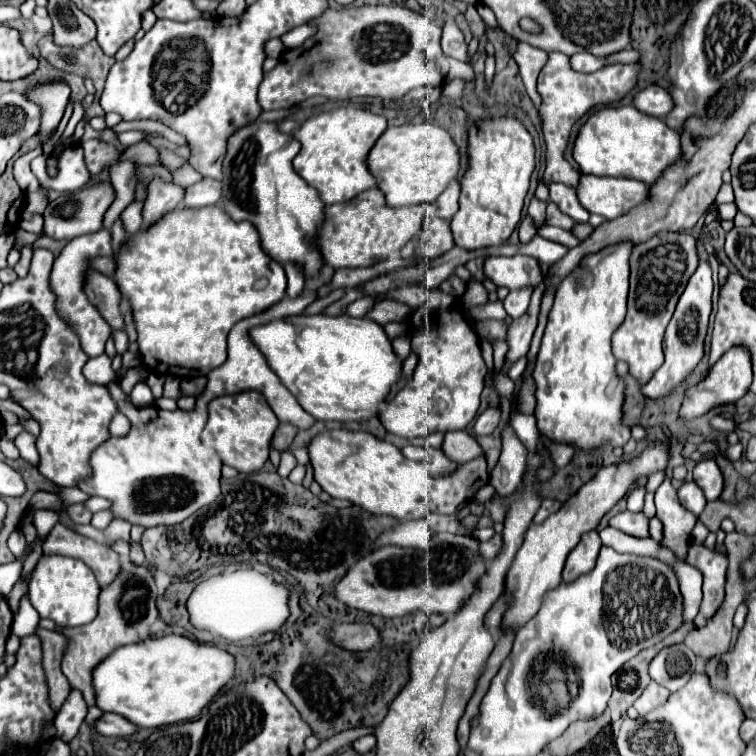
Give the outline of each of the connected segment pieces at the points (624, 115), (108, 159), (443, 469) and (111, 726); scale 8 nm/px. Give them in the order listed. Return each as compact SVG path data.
M607 106L597 110L587 118L587 122L579 128L579 134L573 144L573 160L579 164L581 174L595 174L595 176L617 176L617 178L633 178L645 184L655 182L655 176L663 172L663 168L671 166L681 156L681 142L679 132L667 128L661 118L647 116L633 106Z
M85 140L81 148L85 152L85 166L91 170L91 174L99 174L107 166L117 164L119 160L117 150L111 144L105 144L99 140Z
M431 450L431 458L429 458L429 472L431 476L439 476L439 474L451 474L451 470L457 468L457 462L449 460L441 450Z
M103 714L93 724L93 728L101 736L115 736L115 738L127 738L133 732L137 732L137 728L131 722L127 722L125 718L119 718L117 714Z

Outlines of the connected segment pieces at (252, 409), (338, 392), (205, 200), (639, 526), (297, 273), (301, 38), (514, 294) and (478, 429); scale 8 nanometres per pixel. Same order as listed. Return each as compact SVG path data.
M245 390L231 396L215 398L209 404L209 420L203 430L203 442L221 456L223 464L237 468L243 474L257 472L269 458L269 444L279 420L275 418L271 406L257 390Z
M285 316L251 328L249 338L263 352L281 384L315 420L361 422L377 416L401 374L401 362L383 326L369 318Z
M203 178L197 184L187 188L183 206L199 208L199 206L207 206L207 204L217 204L219 200L221 200L221 182Z
M621 512L617 516L611 518L609 526L635 536L635 538L649 538L649 518L639 512L639 514L631 514L631 512Z
M283 264L285 274L287 274L287 296L295 298L303 292L305 288L305 278L303 278L303 270L297 264Z
M301 24L301 26L297 26L297 28L293 28L293 30L289 30L287 34L283 34L281 36L281 42L285 44L285 48L297 48L299 44L303 44L309 36L313 36L313 26L311 24Z
M525 286L519 290L509 290L507 298L503 300L503 306L511 318L519 318L523 316L523 312L527 312L529 300L531 300L531 288Z
M487 408L475 422L475 434L491 434L501 422L501 410L499 408Z

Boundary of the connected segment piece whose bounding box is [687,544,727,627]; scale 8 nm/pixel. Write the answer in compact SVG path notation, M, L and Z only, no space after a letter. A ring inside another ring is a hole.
M691 544L687 564L695 566L703 574L703 600L694 624L705 626L719 609L725 597L727 554L711 550L703 544Z

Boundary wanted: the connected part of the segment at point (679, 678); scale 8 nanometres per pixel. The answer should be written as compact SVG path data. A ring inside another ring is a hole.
M685 644L663 648L649 662L649 676L653 682L665 686L669 692L677 692L687 684L695 670L695 654Z

